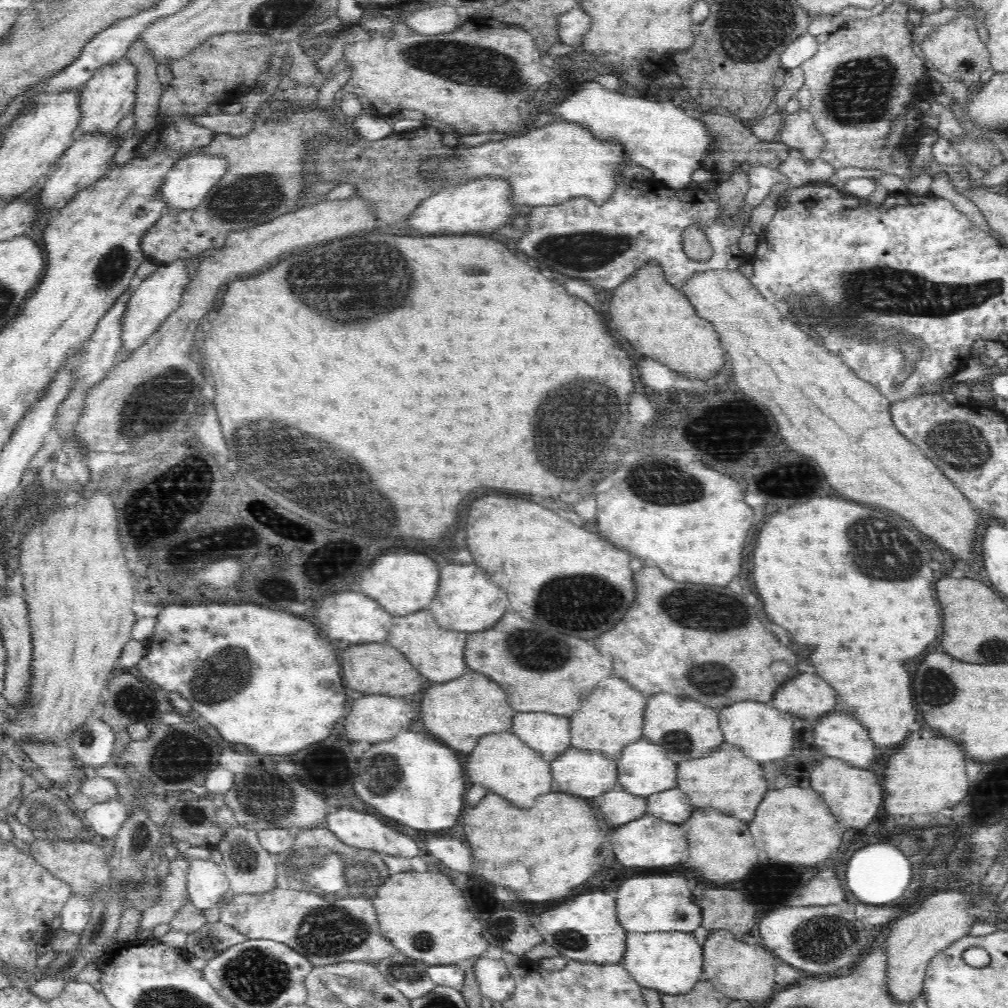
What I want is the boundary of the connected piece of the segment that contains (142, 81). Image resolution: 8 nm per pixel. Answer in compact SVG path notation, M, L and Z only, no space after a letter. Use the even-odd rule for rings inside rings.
M136 38L133 46L126 54L126 60L135 66L137 72L137 87L135 105L133 106L135 134L139 134L139 142L143 137L159 127L156 122L156 111L159 110L159 100L166 93L166 86L158 81L156 75L156 59L150 55L143 40Z

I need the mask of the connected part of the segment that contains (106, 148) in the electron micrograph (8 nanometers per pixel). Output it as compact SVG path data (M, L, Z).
M111 133L77 135L72 146L53 164L54 170L47 174L47 180L40 192L39 208L56 210L60 204L70 203L79 192L86 190L90 184L109 172L109 162L113 160L120 140L120 135L113 136Z

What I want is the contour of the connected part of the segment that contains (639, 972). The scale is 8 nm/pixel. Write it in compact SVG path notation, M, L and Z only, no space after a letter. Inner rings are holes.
M626 932L622 964L642 987L672 995L690 992L703 971L702 945L689 932Z

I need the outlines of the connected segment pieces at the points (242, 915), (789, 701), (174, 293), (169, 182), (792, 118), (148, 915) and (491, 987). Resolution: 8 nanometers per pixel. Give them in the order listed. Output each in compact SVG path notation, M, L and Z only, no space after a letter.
M272 890L261 894L232 894L219 905L219 922L229 924L247 939L267 939L290 946L306 957L314 967L326 964L356 962L375 963L399 952L384 935L377 920L372 899L366 897L345 897L330 902L311 890Z
M800 674L784 682L774 692L771 703L782 712L814 723L836 708L836 692L820 676Z
M178 258L172 264L158 265L155 273L139 283L136 292L132 294L128 301L128 306L122 317L122 348L133 352L140 348L150 336L156 332L160 325L174 312L179 306L184 292L184 287L192 274L189 258Z
M193 152L182 157L170 169L160 189L160 199L166 204L167 211L189 210L203 202L209 190L218 184L225 175L227 162L221 156L210 156L209 153Z
M799 109L795 113L785 114L784 122L778 132L778 140L790 149L800 150L803 158L814 160L824 146L823 136L814 125L809 110Z
M178 855L170 861L168 875L161 885L159 902L143 912L139 922L142 930L153 932L159 924L170 924L178 909L190 903L187 894L189 869L190 859L186 856Z
M479 957L471 964L480 992L493 1001L506 1000L515 989L515 979L510 968L501 959Z

